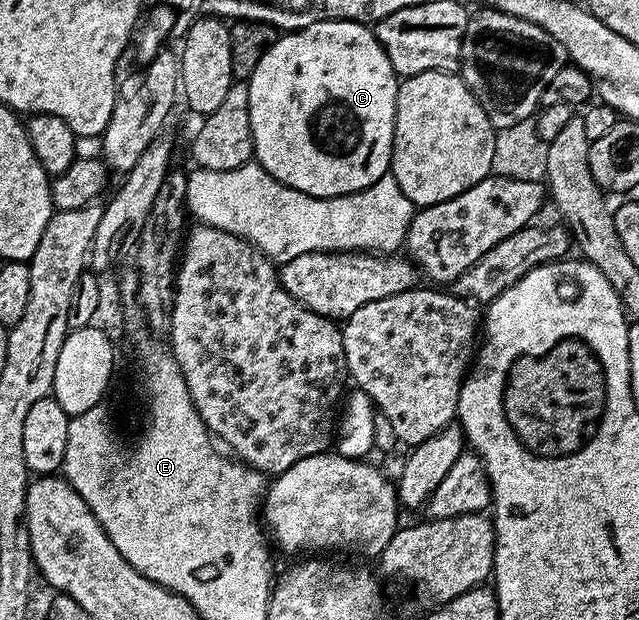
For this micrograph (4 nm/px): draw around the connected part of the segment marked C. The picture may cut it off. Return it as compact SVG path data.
M322 21L280 36L247 81L254 160L281 183L314 197L356 193L388 176L400 78L362 21Z

